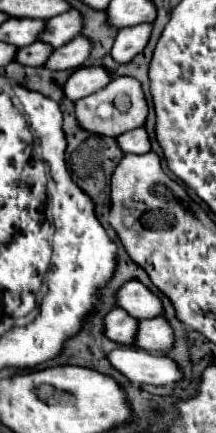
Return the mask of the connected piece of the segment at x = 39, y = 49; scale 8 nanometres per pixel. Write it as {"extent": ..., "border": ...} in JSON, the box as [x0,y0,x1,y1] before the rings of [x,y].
{"extent":[16,42,54,66],"border":[[[34,42],[30,46],[20,48],[20,52],[16,54],[16,62],[28,64],[28,66],[42,66],[42,64],[46,64],[46,60],[50,58],[52,52],[54,52],[54,48],[50,44]]]}

